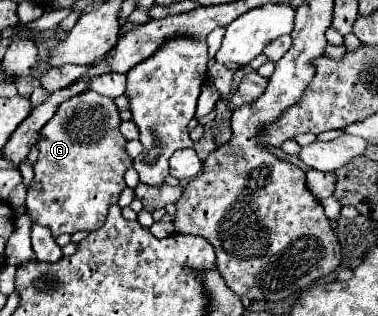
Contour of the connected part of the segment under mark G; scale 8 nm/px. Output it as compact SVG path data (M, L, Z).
M95 91L81 93L77 97L71 97L69 101L61 103L57 113L51 117L51 121L41 129L39 133L39 157L33 163L33 183L27 189L25 197L25 209L27 215L47 227L53 237L59 237L63 233L75 233L75 231L95 231L105 223L109 205L115 205L119 199L119 193L125 189L125 169L133 165L133 161L125 153L125 137L119 133L119 113L113 103L113 99L103 97Z

